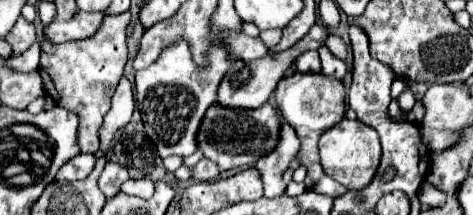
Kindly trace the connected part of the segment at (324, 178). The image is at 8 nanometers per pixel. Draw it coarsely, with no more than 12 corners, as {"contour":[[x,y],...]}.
{"contour":[[292,73],[276,91],[300,137],[306,187],[346,193],[318,159],[318,139],[346,111],[340,79]]}

